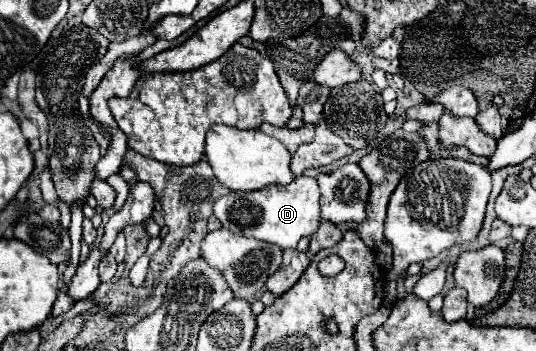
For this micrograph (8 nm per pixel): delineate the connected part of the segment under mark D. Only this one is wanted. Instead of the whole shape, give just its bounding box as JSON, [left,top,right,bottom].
[214,175,320,249]

